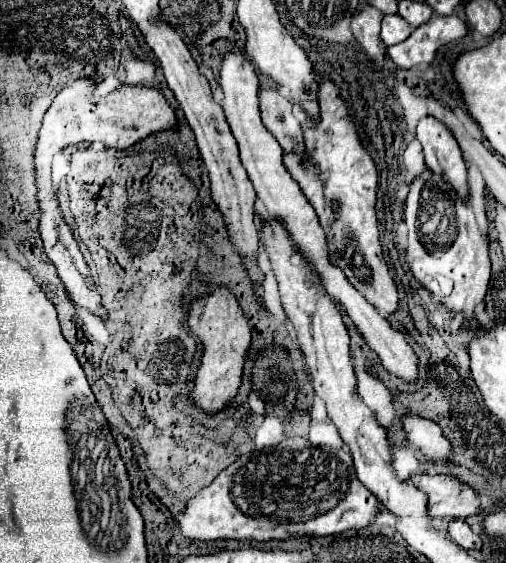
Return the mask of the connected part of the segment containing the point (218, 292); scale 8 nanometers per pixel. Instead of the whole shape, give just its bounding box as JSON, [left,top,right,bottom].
[186,287,250,415]

